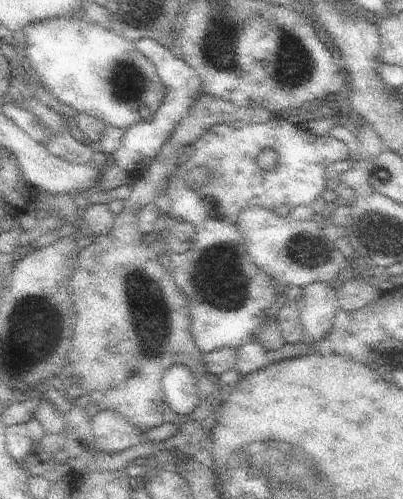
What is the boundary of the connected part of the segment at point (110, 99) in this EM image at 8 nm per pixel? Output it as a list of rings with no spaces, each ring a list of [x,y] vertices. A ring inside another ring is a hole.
[[[51,18],[29,24],[29,28],[21,32],[25,32],[25,56],[29,68],[37,72],[43,88],[55,96],[67,112],[85,112],[107,122],[107,126],[129,130],[135,124],[151,120],[151,116],[161,106],[165,88],[151,60],[143,56],[133,42],[127,42],[123,36],[105,30],[97,22],[87,18]]]

